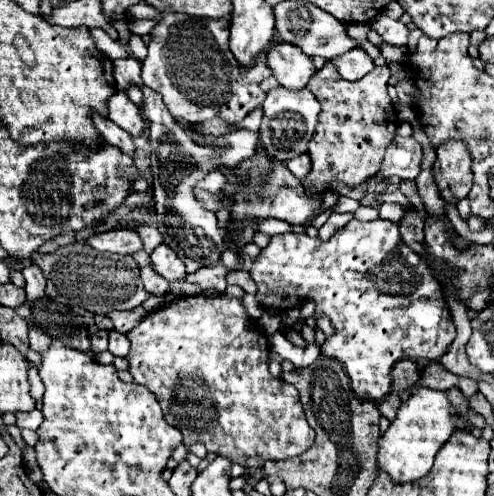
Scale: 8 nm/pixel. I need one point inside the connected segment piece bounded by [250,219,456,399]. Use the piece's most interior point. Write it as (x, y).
(385, 305)

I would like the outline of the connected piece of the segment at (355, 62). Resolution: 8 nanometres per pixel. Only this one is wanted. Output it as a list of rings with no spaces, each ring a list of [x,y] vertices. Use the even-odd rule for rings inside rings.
[[[352,49],[336,59],[332,59],[332,63],[336,65],[338,73],[342,79],[346,81],[356,81],[356,79],[362,79],[368,71],[372,71],[374,67],[374,61],[372,57],[362,51],[362,49]]]

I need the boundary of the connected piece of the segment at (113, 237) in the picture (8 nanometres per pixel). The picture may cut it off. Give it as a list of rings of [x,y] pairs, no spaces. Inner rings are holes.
[[[114,229],[108,233],[98,233],[88,239],[88,245],[92,245],[98,251],[108,253],[120,253],[120,255],[134,255],[142,249],[142,239],[132,229]]]

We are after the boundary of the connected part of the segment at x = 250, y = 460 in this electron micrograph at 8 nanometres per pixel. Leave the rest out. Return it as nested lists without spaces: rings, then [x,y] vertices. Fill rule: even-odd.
[[[210,292],[197,296],[177,298],[171,303],[165,304],[158,311],[148,313],[140,321],[140,325],[134,327],[128,333],[128,341],[132,343],[130,353],[128,353],[128,363],[130,363],[128,371],[132,373],[132,377],[134,377],[136,383],[148,387],[156,395],[156,399],[158,399],[158,403],[160,403],[160,407],[164,411],[166,421],[182,431],[186,445],[192,445],[192,443],[200,441],[200,443],[206,445],[206,449],[210,453],[224,455],[230,461],[240,463],[246,469],[262,469],[264,461],[268,461],[268,459],[290,459],[290,457],[296,457],[296,455],[304,453],[308,447],[312,447],[312,443],[314,443],[314,431],[312,431],[312,427],[306,421],[306,415],[304,415],[298,391],[296,391],[296,387],[286,385],[284,381],[280,381],[278,377],[274,377],[268,371],[268,365],[266,365],[266,361],[268,361],[268,351],[266,351],[268,349],[268,341],[266,341],[266,337],[264,337],[264,333],[260,329],[252,329],[252,327],[248,329],[248,315],[246,315],[240,299],[226,297],[225,293],[215,293],[214,295]]]

